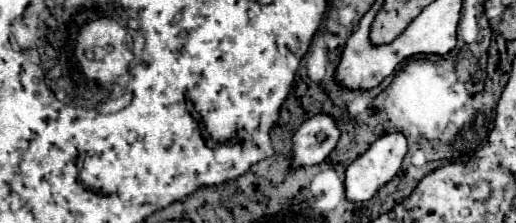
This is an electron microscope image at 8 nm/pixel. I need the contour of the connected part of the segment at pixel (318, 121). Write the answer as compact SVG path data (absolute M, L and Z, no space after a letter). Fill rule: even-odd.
M319 113L307 119L293 137L293 145L297 145L297 167L325 161L325 157L335 149L339 137L341 131L331 115Z

